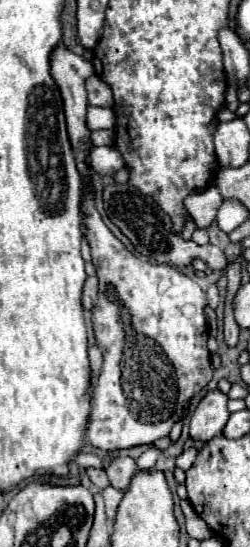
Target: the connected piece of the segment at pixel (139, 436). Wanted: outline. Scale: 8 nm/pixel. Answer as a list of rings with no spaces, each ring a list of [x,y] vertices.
[[[90,187],[90,199],[86,199],[86,203],[80,203],[80,213],[86,215],[86,219],[82,219],[82,227],[86,227],[84,235],[86,235],[86,241],[92,249],[92,263],[96,265],[96,275],[98,275],[98,281],[100,281],[100,291],[98,291],[98,301],[96,305],[92,307],[92,323],[94,323],[94,335],[96,335],[96,343],[98,347],[102,349],[102,355],[104,355],[104,363],[102,363],[102,371],[100,371],[100,377],[98,377],[98,383],[92,391],[92,415],[90,415],[90,423],[88,423],[88,429],[86,429],[86,437],[88,441],[102,449],[102,451],[118,451],[118,449],[130,449],[130,447],[138,447],[138,445],[152,445],[154,441],[162,439],[162,437],[168,437],[172,425],[176,421],[182,419],[182,411],[184,407],[192,401],[192,397],[196,393],[200,393],[208,381],[212,379],[212,373],[214,369],[210,367],[210,353],[208,353],[208,347],[206,347],[206,341],[208,341],[208,327],[206,327],[206,317],[204,317],[204,305],[206,305],[206,293],[200,289],[200,285],[190,279],[188,275],[180,273],[178,269],[174,269],[172,265],[152,265],[148,261],[140,261],[138,257],[134,257],[130,251],[126,251],[126,247],[110,233],[110,229],[104,225],[100,213],[96,211],[94,207],[94,191]]]

